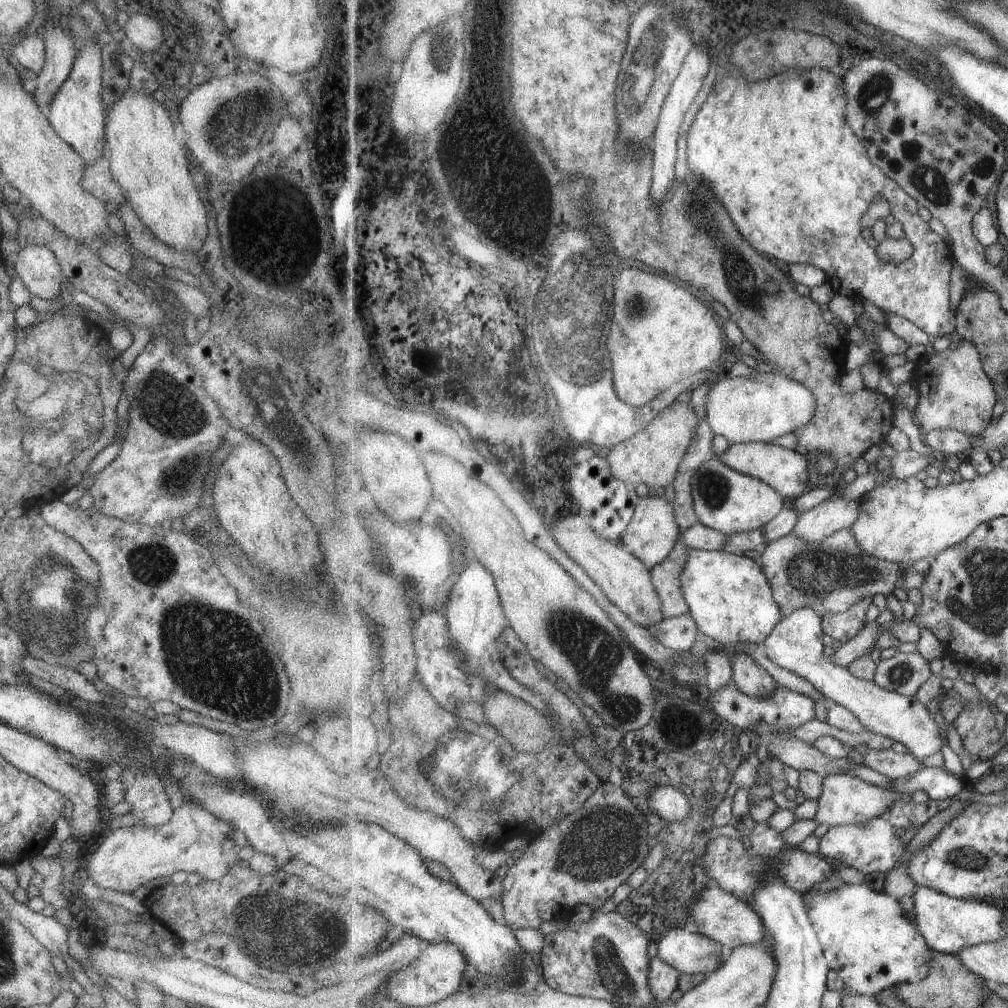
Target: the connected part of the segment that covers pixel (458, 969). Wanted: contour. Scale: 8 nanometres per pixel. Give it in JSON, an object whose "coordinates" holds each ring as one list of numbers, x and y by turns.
{"coordinates":[[453,942,430,943,425,946,417,960,389,979,386,984,389,997,406,1007,428,1007,437,1004,459,991,467,964,463,950,459,950,459,946]]}

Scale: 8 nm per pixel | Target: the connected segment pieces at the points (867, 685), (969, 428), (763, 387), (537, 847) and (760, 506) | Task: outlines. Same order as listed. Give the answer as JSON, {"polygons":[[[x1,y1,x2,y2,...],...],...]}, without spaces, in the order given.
{"polygons":[[[801,608,783,617,767,637,764,642,766,655,779,666,812,682,831,702,846,706,867,730,907,746,919,760,937,752,941,754,943,739,947,743,947,738,941,736,939,726,933,714,927,710,927,705,916,696,909,697,885,689,875,684,874,680,855,678,848,668,835,664,831,657,825,656,825,633,822,615,812,608]],[[960,340,960,343,955,350,947,348,935,351,917,362,916,382,913,386,919,398,913,418,922,438,933,429,951,429,979,436,993,420,993,408,998,398,981,353,971,340]],[[753,370,742,377,725,376,712,384,707,396,707,420,716,435,723,435,733,444,748,442,768,442,797,428,809,424,817,412,817,400,813,392,801,382,781,373,757,372]],[[615,780,605,781,593,796,583,804,583,808,567,814,557,824,540,831,535,840,527,844,525,851,517,853,514,865,508,868,503,879,504,921,513,930,537,928,545,921,559,919,561,910,573,910,577,904,588,904,593,910,606,904,615,890,641,867,641,863,651,850,647,845,649,824,641,808,631,803]],[[718,457,705,462,693,476,691,482,695,512,699,515,700,522,727,534,753,532,757,528,763,528,782,512,786,499,773,486,769,486,763,479,746,475,727,464,723,464]]]}

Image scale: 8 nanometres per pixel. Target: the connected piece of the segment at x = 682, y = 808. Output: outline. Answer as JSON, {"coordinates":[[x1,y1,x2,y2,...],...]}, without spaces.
{"coordinates":[[657,786,650,791,649,808,669,824,685,822,694,813,694,806,691,806,690,798,687,798,687,795,678,788]]}

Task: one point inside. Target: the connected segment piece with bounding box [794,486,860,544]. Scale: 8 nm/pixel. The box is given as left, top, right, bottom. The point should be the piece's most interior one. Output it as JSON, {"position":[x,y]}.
{"position":[820,522]}

